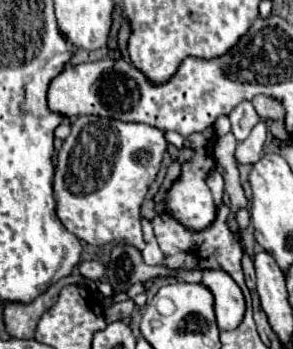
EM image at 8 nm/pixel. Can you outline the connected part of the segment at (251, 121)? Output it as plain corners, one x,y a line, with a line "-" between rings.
243,101
239,103
231,113
231,127
233,127
233,135
237,141
245,141
245,137
251,133
251,129
257,125
257,121
261,121
261,117
257,115
257,111
253,109
251,101

